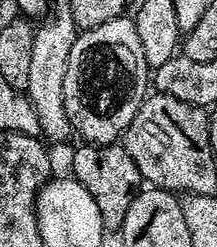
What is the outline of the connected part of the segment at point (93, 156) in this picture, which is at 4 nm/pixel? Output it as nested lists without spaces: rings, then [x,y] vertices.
[[[80,143],[72,153],[71,176],[76,178],[98,206],[98,215],[102,215],[105,230],[118,231],[126,219],[126,211],[130,211],[130,203],[134,203],[136,194],[142,188],[142,178],[134,159],[126,152],[123,144],[93,145]]]

